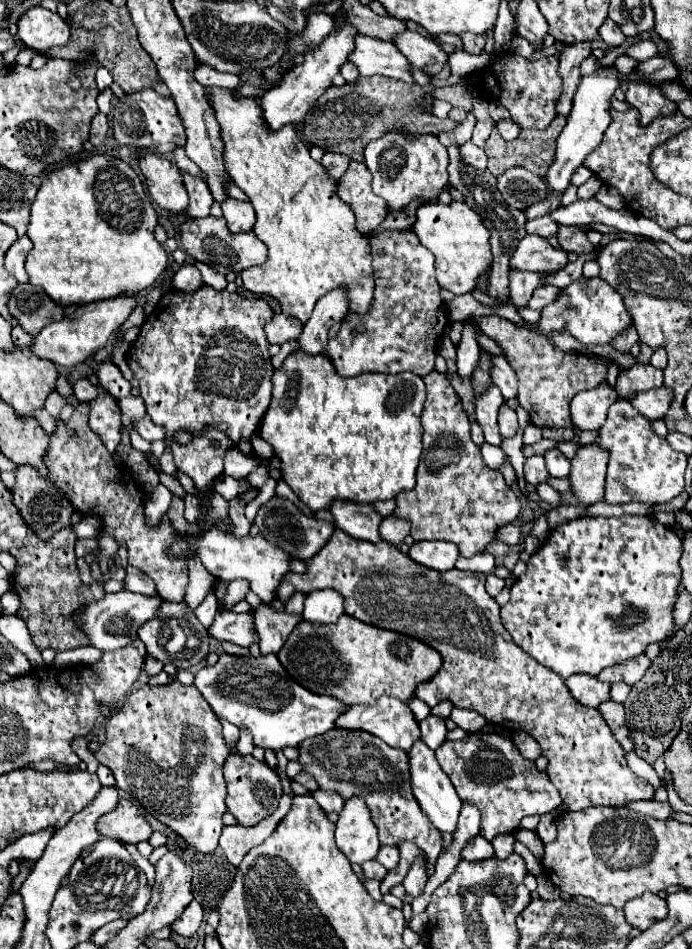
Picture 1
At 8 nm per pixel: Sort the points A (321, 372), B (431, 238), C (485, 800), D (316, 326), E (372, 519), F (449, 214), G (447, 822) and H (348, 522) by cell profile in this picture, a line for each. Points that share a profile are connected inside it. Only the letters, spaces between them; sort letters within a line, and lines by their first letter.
A
B F
C
D
E H
G

